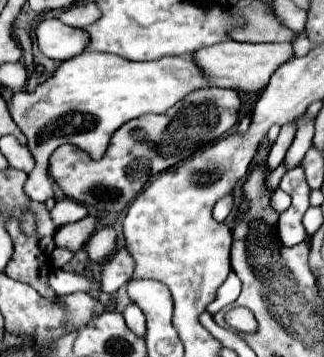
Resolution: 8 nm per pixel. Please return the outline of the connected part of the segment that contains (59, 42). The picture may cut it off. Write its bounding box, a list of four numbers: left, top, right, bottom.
[35,17,89,61]

